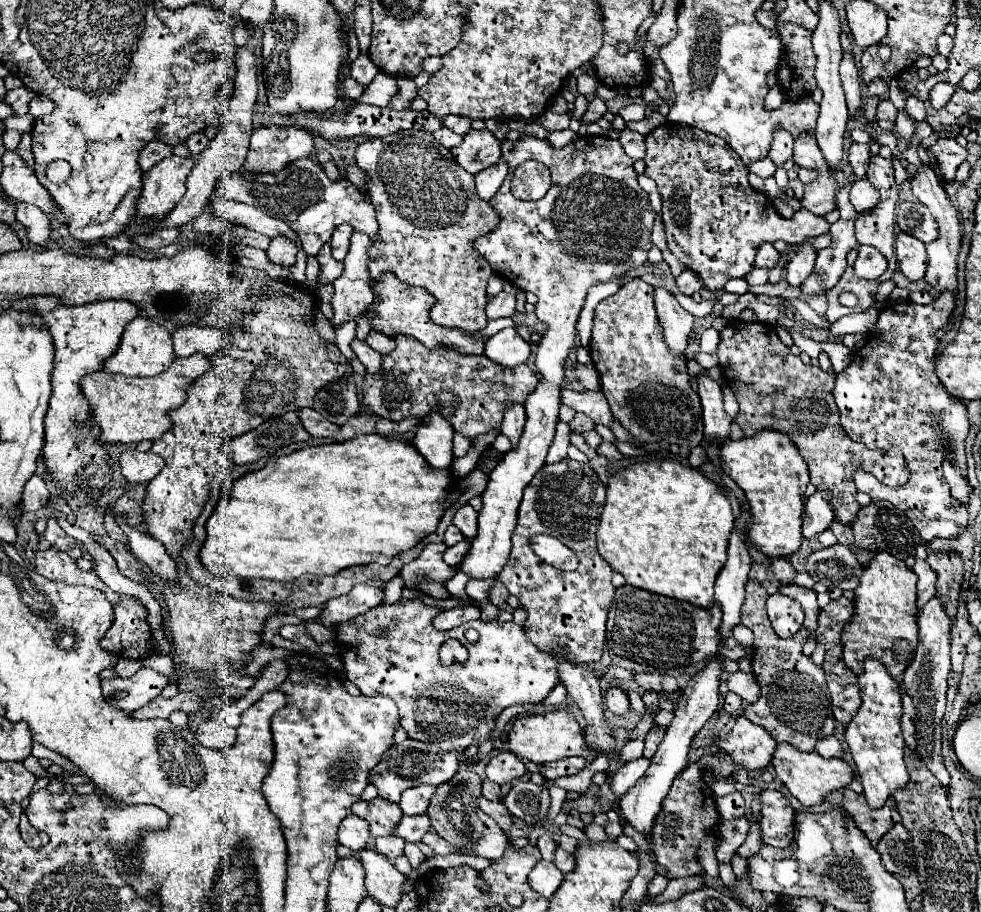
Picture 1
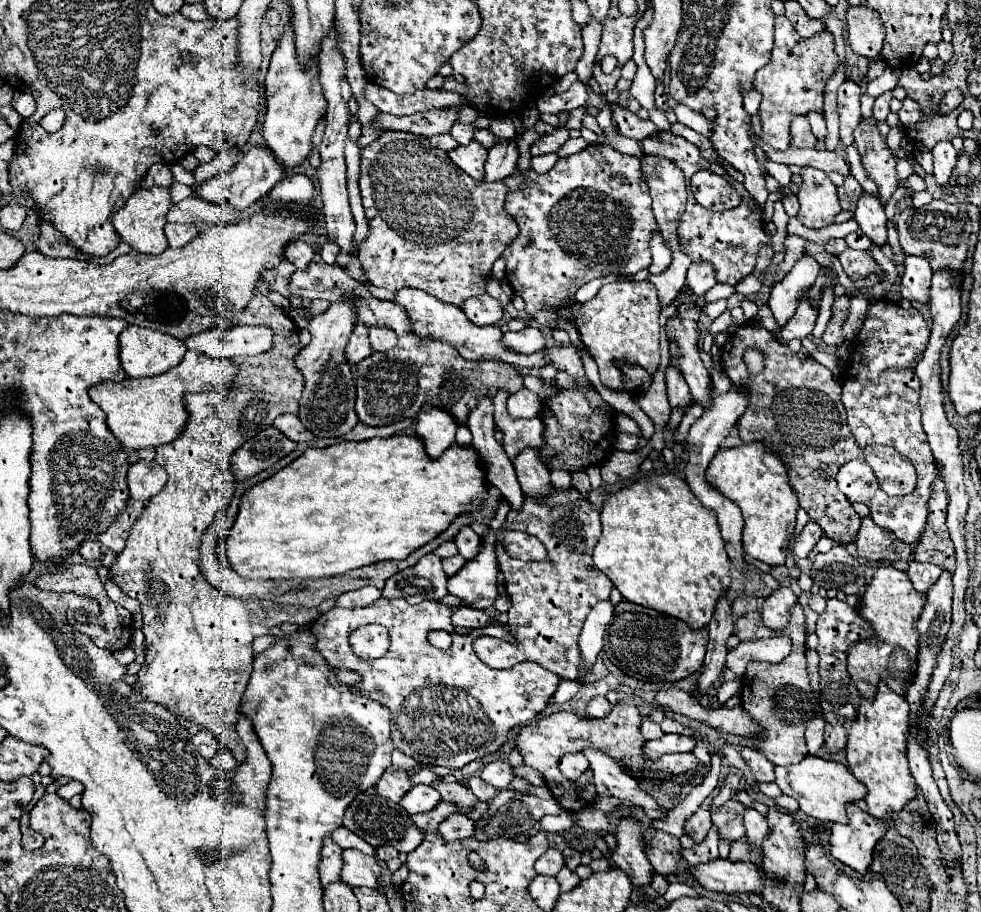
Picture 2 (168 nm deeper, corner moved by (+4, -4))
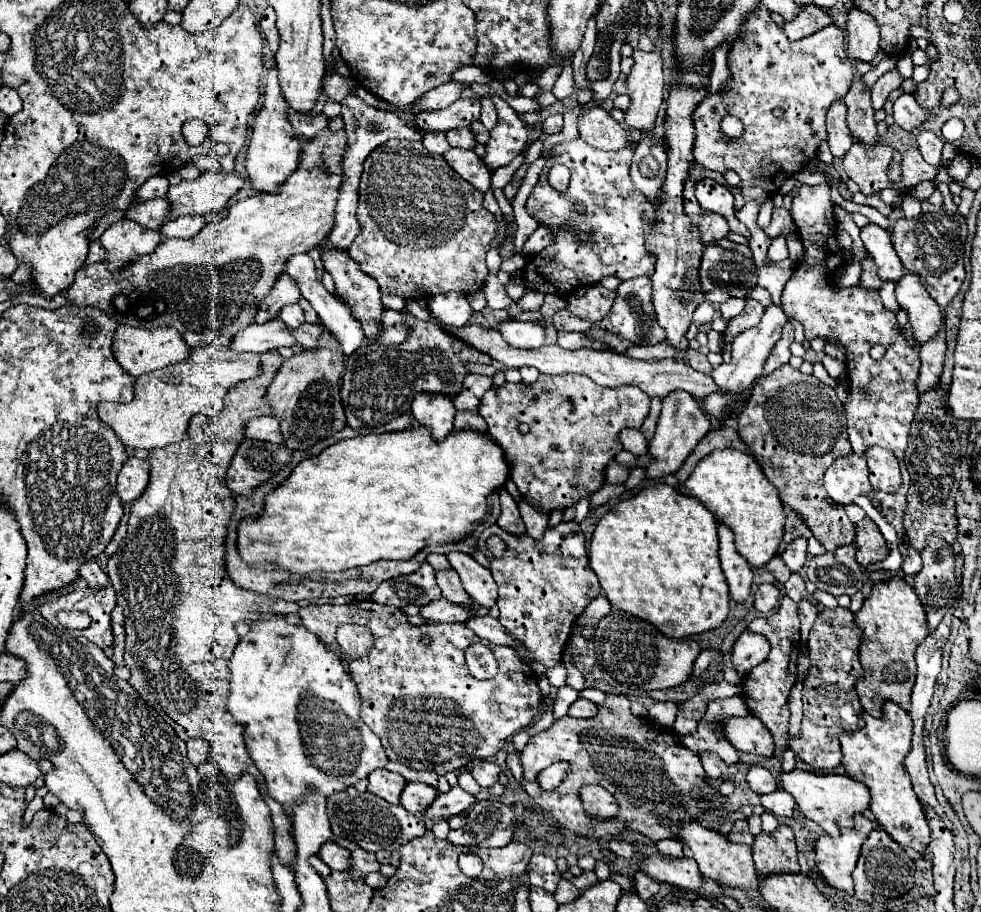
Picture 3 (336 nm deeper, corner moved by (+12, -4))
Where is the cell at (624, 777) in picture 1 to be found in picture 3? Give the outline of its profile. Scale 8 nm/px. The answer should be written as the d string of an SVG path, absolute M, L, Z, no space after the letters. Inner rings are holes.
M751 766L749 774L747 774L747 784L759 796L761 794L771 794L771 792L775 792L779 788L775 778L771 776L771 772L767 768L763 768L763 766Z

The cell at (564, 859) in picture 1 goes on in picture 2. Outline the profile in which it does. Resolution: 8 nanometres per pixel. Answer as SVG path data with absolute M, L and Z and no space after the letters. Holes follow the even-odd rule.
M563 866L557 874L557 882L561 884L561 892L569 892L579 884L579 876L573 870L569 870L567 866Z

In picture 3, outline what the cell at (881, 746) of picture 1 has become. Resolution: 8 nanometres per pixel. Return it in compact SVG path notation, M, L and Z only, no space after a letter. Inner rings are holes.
M893 702L883 706L883 718L873 718L867 712L863 714L865 728L857 732L841 734L841 750L843 750L843 766L849 778L863 782L871 790L871 812L877 816L879 824L885 832L901 844L905 850L913 848L921 854L929 842L929 824L925 826L925 814L919 798L913 792L911 778L905 770L905 756L911 750L913 722L909 714L897 708Z

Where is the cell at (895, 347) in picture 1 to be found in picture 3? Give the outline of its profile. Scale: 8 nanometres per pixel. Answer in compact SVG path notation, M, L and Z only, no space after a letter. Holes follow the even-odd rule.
M801 186L799 194L793 198L791 218L795 222L797 234L805 248L803 264L809 268L795 268L791 280L787 282L781 306L785 314L793 316L805 326L805 340L813 340L813 336L823 338L825 342L837 342L847 350L847 370L849 370L849 392L851 396L845 402L847 412L847 432L853 452L835 460L825 474L825 490L837 504L851 504L861 494L873 494L865 464L865 450L869 446L889 446L889 450L897 456L899 468L903 474L903 484L897 494L883 494L874 491L874 497L883 504L881 514L887 522L897 530L899 538L903 538L903 514L905 514L905 494L909 488L909 474L903 462L903 452L909 440L909 426L913 422L913 414L919 404L919 392L915 388L915 380L919 374L921 360L917 350L909 346L903 338L903 330L899 330L895 314L885 310L877 290L865 290L861 284L851 288L837 288L837 268L841 268L847 258L843 248L839 248L835 240L835 216L833 202L829 196L829 186ZM875 344L889 346L881 360L873 360L869 350Z

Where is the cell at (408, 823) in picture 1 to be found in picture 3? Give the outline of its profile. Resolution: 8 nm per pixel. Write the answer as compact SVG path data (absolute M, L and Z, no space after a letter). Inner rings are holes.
M455 786L451 788L447 794L441 794L435 798L435 802L423 812L425 818L451 818L457 814L465 814L473 804L477 802L475 794L465 792L463 788Z

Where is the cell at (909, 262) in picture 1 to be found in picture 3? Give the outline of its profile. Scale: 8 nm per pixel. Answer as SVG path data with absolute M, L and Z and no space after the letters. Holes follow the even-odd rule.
M905 274L901 282L897 284L895 290L897 302L901 310L907 314L911 328L913 328L913 338L923 344L937 336L941 324L943 324L943 310L925 294L925 288L921 286L921 280L915 278L915 274Z

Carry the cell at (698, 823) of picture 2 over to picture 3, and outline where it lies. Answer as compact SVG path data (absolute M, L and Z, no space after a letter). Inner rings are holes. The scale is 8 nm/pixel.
M673 824L669 826L671 830L677 830L679 838L693 850L693 858L699 864L699 872L711 880L715 880L719 886L729 886L729 888L739 888L745 890L747 894L759 896L757 892L757 874L751 858L751 848L745 844L733 844L727 838L723 838L719 832L713 832L709 828L703 828L701 824Z

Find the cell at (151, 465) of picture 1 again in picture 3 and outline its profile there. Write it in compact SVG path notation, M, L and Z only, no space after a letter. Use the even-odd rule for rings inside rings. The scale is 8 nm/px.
M131 456L123 464L119 478L117 478L117 494L123 504L131 504L143 494L149 482L149 468L151 466L147 460L141 460L135 456Z

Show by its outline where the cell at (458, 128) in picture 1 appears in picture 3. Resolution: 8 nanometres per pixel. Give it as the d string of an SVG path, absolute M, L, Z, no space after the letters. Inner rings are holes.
M461 128L461 130L447 130L447 140L453 148L463 148L463 150L473 150L475 148L475 138L471 134L469 128Z

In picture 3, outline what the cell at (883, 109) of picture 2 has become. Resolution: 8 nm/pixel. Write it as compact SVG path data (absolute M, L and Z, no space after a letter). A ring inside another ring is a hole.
M889 70L887 74L883 74L883 76L873 84L873 88L871 88L873 108L875 108L875 110L883 108L887 96L889 96L893 90L897 90L897 88L901 86L901 82L903 82L903 76L901 76L897 70Z

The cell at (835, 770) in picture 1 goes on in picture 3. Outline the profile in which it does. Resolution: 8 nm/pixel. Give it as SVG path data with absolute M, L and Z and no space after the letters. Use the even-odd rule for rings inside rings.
M785 772L781 774L781 786L785 792L789 792L799 810L813 822L817 822L823 830L827 830L829 836L837 838L841 828L853 828L853 816L863 814L869 808L869 788L865 784L859 784L857 780L849 776L839 776L839 774L813 774L813 772Z

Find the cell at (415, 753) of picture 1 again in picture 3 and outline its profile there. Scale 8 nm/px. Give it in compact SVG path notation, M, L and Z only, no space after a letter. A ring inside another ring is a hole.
M375 770L373 774L369 774L369 786L367 790L375 796L381 796L383 800L387 800L389 804L397 804L401 790L405 788L405 778L401 778L399 774L393 774L389 770Z

